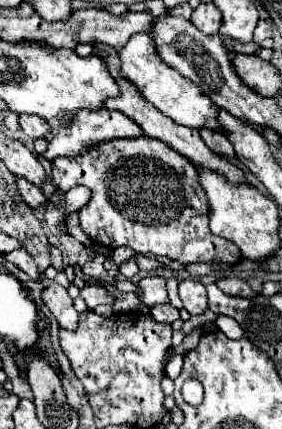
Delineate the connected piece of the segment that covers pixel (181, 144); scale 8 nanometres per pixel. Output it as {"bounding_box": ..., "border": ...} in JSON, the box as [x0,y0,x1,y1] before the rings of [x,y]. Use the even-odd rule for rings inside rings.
{"bounding_box":[93,41,245,183],"border":[[[93,41],[93,53],[105,61],[109,73],[113,75],[113,79],[115,79],[117,85],[119,85],[119,95],[117,95],[117,97],[109,97],[109,101],[105,101],[105,107],[107,107],[107,109],[125,113],[127,117],[131,117],[131,119],[145,131],[145,135],[167,143],[171,149],[179,151],[181,155],[185,155],[185,157],[187,157],[189,161],[193,161],[195,165],[207,167],[207,169],[211,169],[211,171],[215,169],[217,173],[223,173],[231,183],[245,183],[243,171],[241,171],[239,167],[235,167],[233,163],[221,159],[217,153],[213,153],[213,151],[203,143],[203,139],[199,137],[199,131],[197,131],[197,129],[189,129],[189,127],[177,125],[173,119],[165,117],[161,111],[157,111],[153,105],[149,105],[149,101],[145,101],[145,97],[141,97],[141,91],[139,91],[135,85],[131,85],[131,81],[125,81],[125,77],[121,77],[121,67],[119,67],[119,61],[117,61],[117,51],[115,51],[113,47],[103,45],[103,43],[99,43],[99,41]]]}

